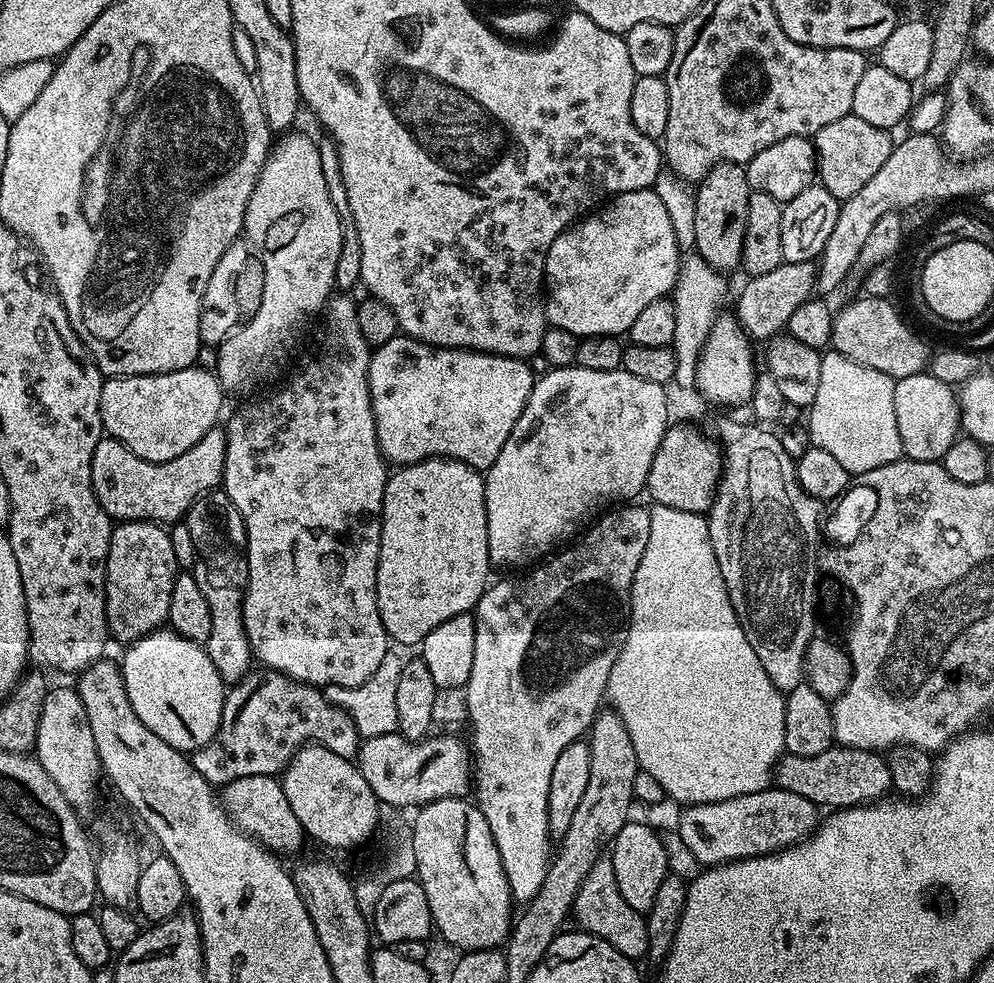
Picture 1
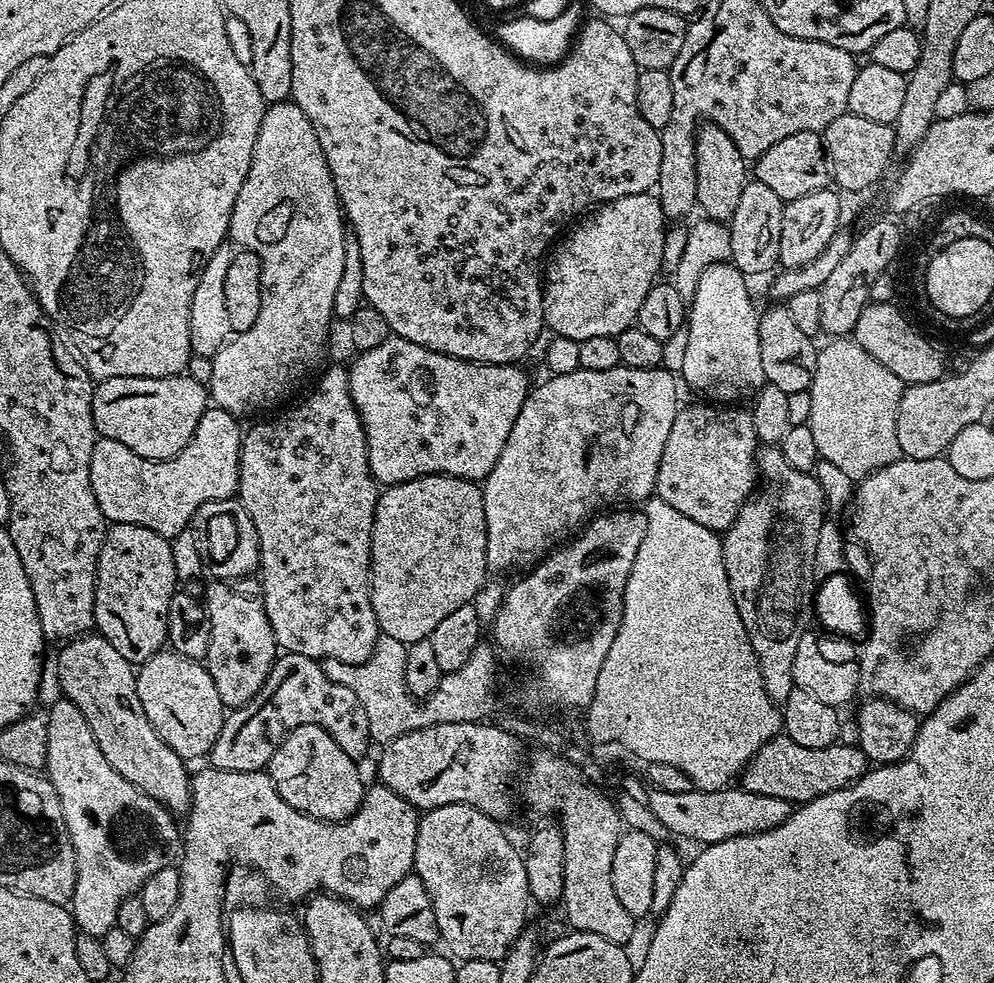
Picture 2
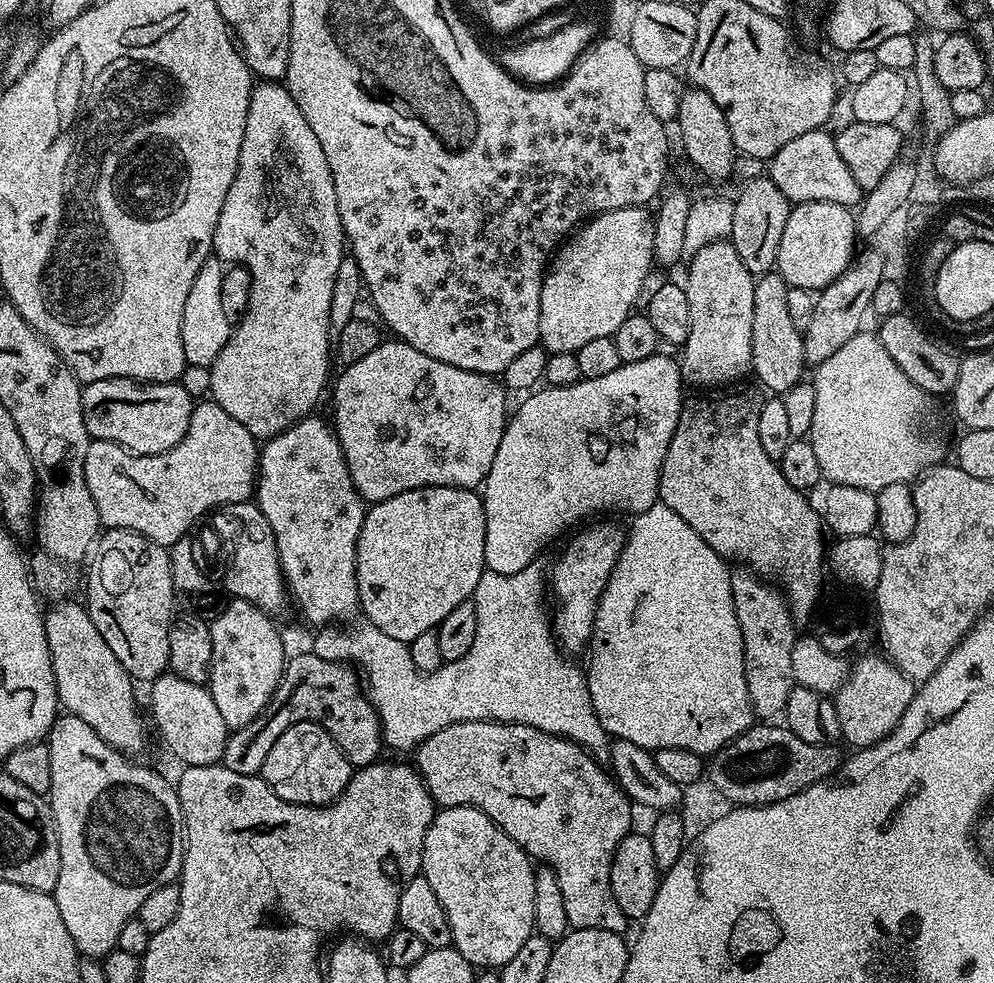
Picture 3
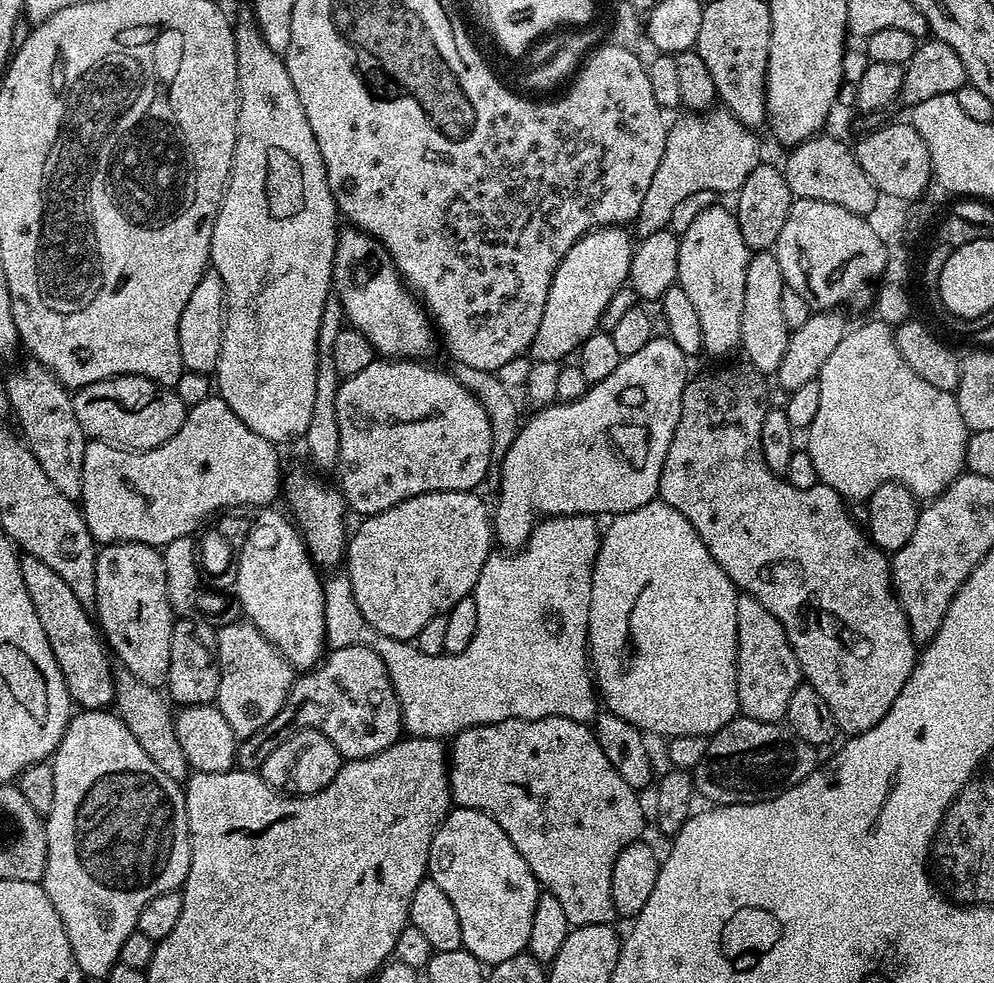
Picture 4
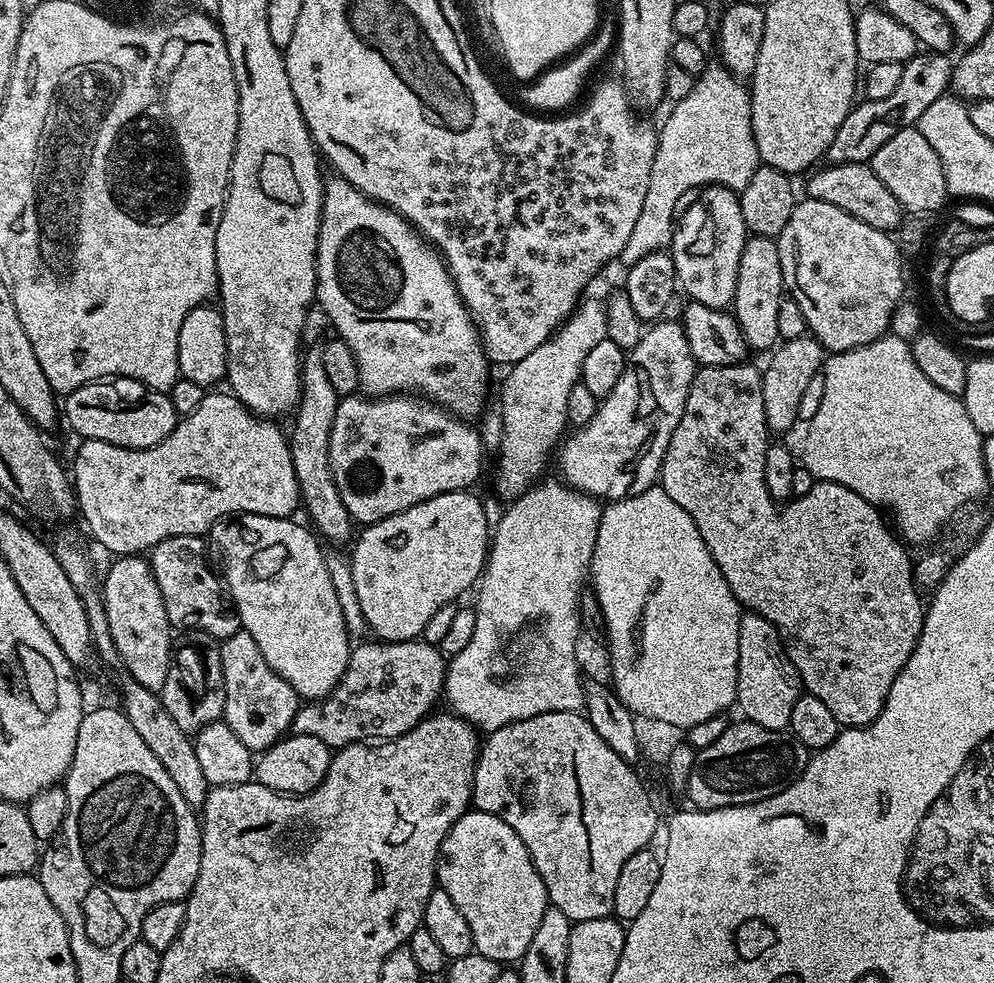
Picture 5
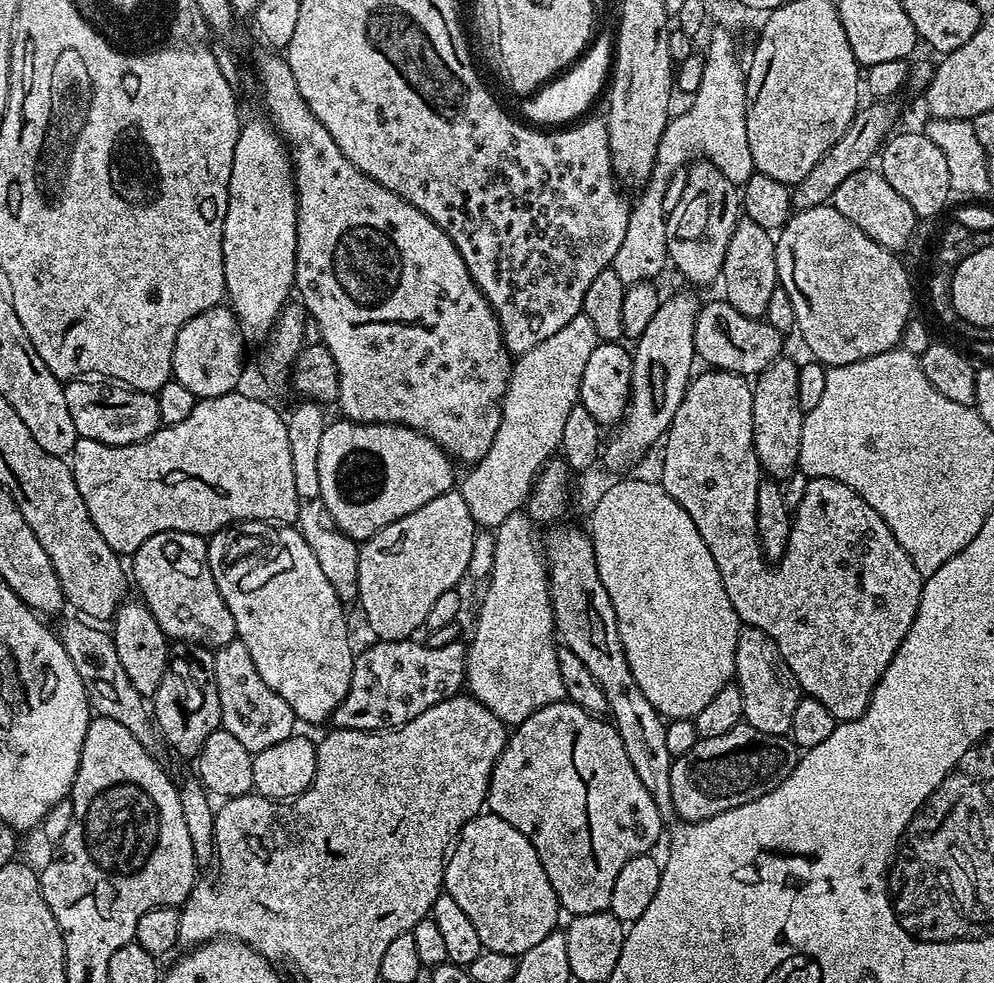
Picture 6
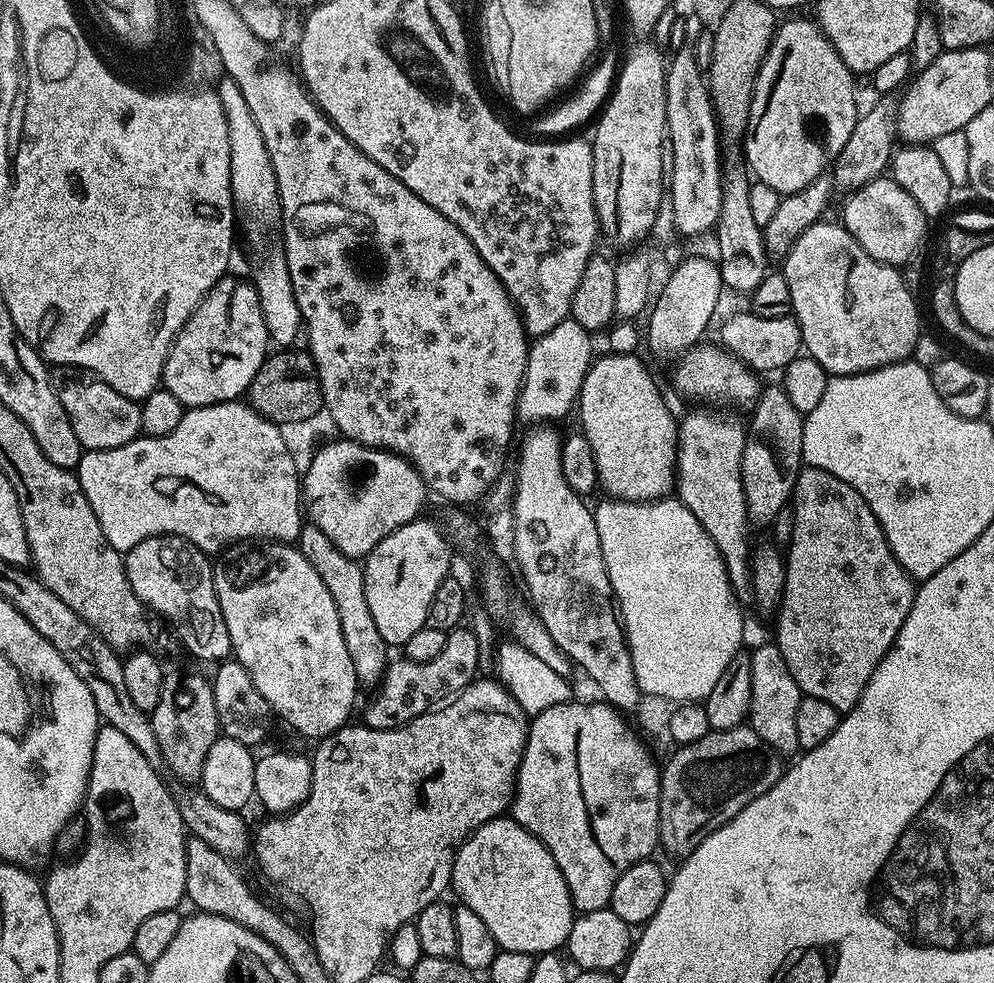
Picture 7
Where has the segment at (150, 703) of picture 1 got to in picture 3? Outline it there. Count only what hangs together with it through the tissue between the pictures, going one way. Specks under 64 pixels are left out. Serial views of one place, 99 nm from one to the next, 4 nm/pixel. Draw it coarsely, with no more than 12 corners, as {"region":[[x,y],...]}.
{"region":[[151,681],[152,720],[181,765],[219,764],[230,730],[203,684]]}

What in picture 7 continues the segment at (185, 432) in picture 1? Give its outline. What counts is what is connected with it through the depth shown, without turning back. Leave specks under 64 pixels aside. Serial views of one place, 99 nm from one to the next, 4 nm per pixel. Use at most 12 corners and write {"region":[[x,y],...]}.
{"region":[[72,374],[58,402],[84,450],[141,435],[137,401]]}

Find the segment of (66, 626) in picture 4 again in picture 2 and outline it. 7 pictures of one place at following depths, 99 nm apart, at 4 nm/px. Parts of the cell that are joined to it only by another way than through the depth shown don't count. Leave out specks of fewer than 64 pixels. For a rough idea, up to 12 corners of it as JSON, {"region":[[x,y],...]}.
{"region":[[85,634],[56,656],[63,699],[106,762],[173,814],[190,768],[138,702],[137,669]]}

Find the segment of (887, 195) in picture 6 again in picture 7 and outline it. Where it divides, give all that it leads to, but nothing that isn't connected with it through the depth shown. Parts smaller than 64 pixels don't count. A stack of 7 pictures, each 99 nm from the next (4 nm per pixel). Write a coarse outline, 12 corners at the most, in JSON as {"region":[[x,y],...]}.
{"region":[[887,175],[851,189],[844,229],[883,264],[920,252],[926,218]]}

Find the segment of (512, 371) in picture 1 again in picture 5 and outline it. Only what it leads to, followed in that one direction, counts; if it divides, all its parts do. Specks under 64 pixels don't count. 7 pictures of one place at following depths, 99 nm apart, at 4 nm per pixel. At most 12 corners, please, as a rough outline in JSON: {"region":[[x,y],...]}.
{"region":[[408,394],[343,397],[330,474],[360,526],[471,489],[471,423]]}

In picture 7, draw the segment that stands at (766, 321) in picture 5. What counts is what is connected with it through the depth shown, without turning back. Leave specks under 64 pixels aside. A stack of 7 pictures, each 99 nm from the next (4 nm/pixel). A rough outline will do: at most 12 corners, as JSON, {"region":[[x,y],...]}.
{"region":[[747,183],[725,187],[714,229],[723,287],[751,294],[769,271]]}

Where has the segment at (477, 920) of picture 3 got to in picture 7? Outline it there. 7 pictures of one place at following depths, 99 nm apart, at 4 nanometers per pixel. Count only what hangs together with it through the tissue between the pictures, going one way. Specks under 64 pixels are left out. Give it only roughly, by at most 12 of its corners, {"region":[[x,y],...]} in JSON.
{"region":[[511,818],[456,849],[450,884],[503,951],[567,945],[550,850]]}

